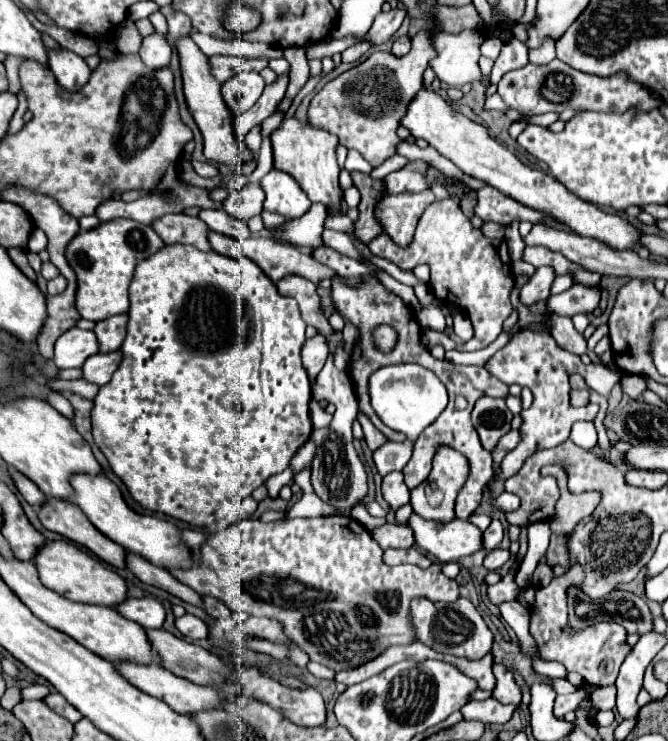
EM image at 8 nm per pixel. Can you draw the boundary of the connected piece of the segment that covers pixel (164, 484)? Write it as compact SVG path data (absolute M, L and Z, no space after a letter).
M164 246L160 252L142 260L136 266L130 282L130 310L128 310L128 334L122 342L122 360L108 384L104 384L94 398L92 408L92 436L96 446L106 456L112 472L124 482L130 496L146 510L162 512L170 518L188 522L192 526L212 526L228 516L238 520L240 502L262 486L270 476L288 468L294 452L308 442L312 434L312 420L308 414L310 380L302 366L300 344L306 340L306 322L300 316L298 304L292 298L280 296L278 288L252 264L250 260L228 260L216 252L200 252L192 246Z

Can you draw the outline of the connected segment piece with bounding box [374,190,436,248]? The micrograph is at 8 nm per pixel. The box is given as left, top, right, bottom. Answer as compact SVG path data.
M432 190L424 192L400 192L396 196L384 196L376 204L376 220L382 226L382 232L398 246L408 246L412 242L416 224L424 210L436 202Z

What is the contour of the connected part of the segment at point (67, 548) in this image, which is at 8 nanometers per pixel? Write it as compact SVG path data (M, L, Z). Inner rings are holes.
M64 540L46 542L42 550L36 554L34 564L38 566L40 580L46 588L56 590L58 594L66 596L74 602L90 602L90 604L102 604L102 606L118 606L126 600L126 582L120 578L114 570L110 570L106 564L102 564L98 558L92 558L88 552L76 548L74 544L68 544Z

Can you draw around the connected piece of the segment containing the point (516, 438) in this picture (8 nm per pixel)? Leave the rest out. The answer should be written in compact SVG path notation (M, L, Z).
M512 430L512 432L508 432L506 436L502 436L502 438L500 438L500 444L496 446L496 452L492 452L494 464L500 466L500 462L504 460L504 456L506 456L510 450L514 450L518 444L520 444L520 432L518 432L518 430Z

